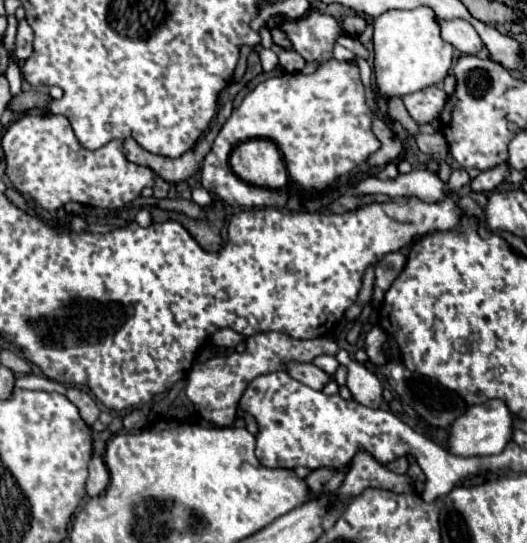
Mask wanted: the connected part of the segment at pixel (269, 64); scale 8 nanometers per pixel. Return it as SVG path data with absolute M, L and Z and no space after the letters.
M256 44L256 46L254 46L254 50L256 50L256 54L260 56L260 62L262 62L264 72L270 72L270 70L274 70L274 68L278 66L278 58L276 58L276 54L274 54L274 52L268 52L268 50L266 50L266 48L262 48L260 44Z

